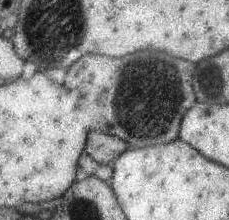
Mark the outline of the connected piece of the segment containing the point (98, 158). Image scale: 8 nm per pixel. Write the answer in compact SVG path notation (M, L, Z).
M91 131L84 152L87 152L97 163L113 164L128 149L130 146L121 138L100 131Z

